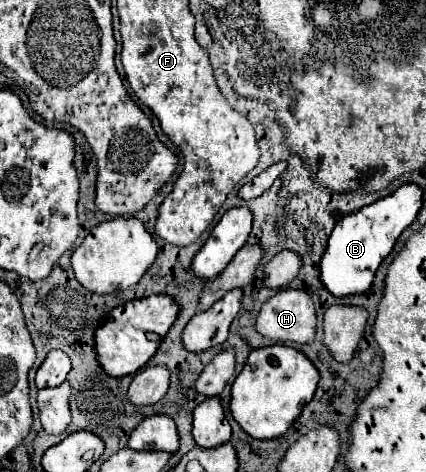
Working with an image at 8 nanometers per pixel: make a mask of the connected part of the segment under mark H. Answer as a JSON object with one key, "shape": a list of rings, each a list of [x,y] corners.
{"shape":[[[298,289],[288,291],[278,291],[262,305],[256,317],[256,331],[282,343],[310,343],[316,333],[314,303],[308,293],[298,293]]]}

